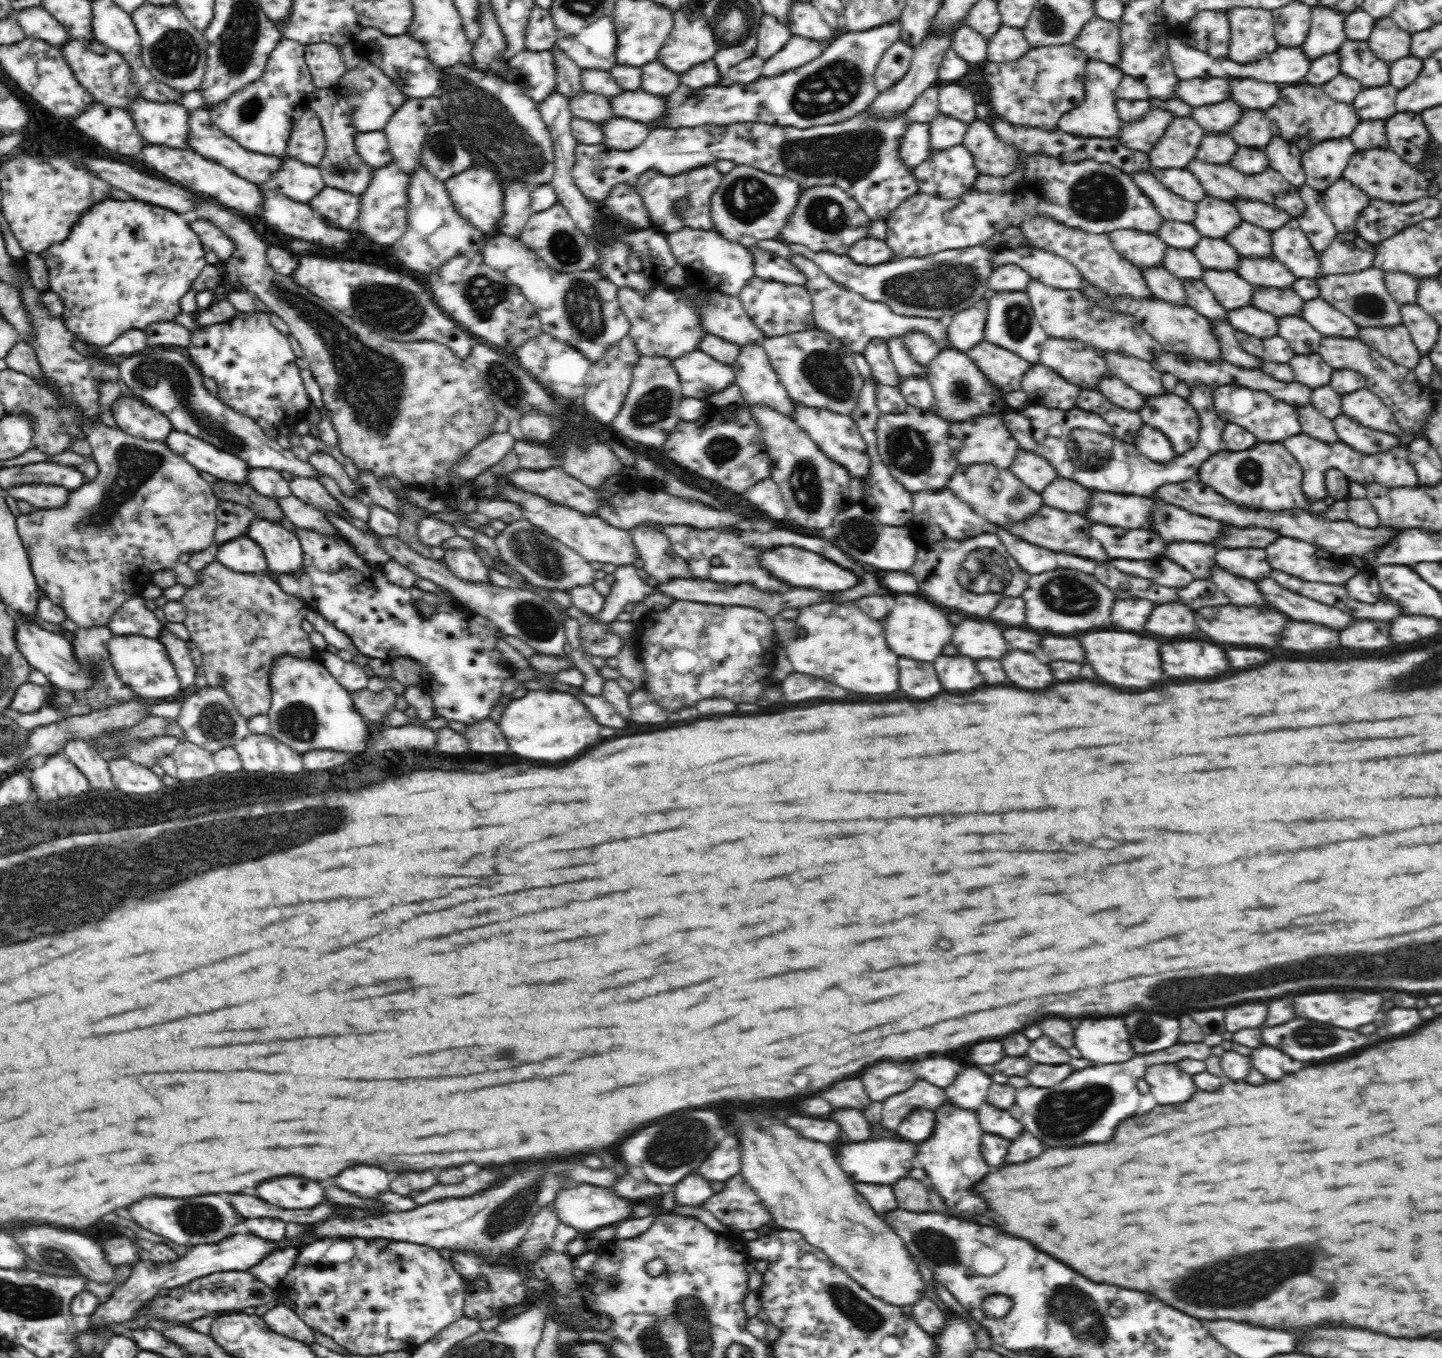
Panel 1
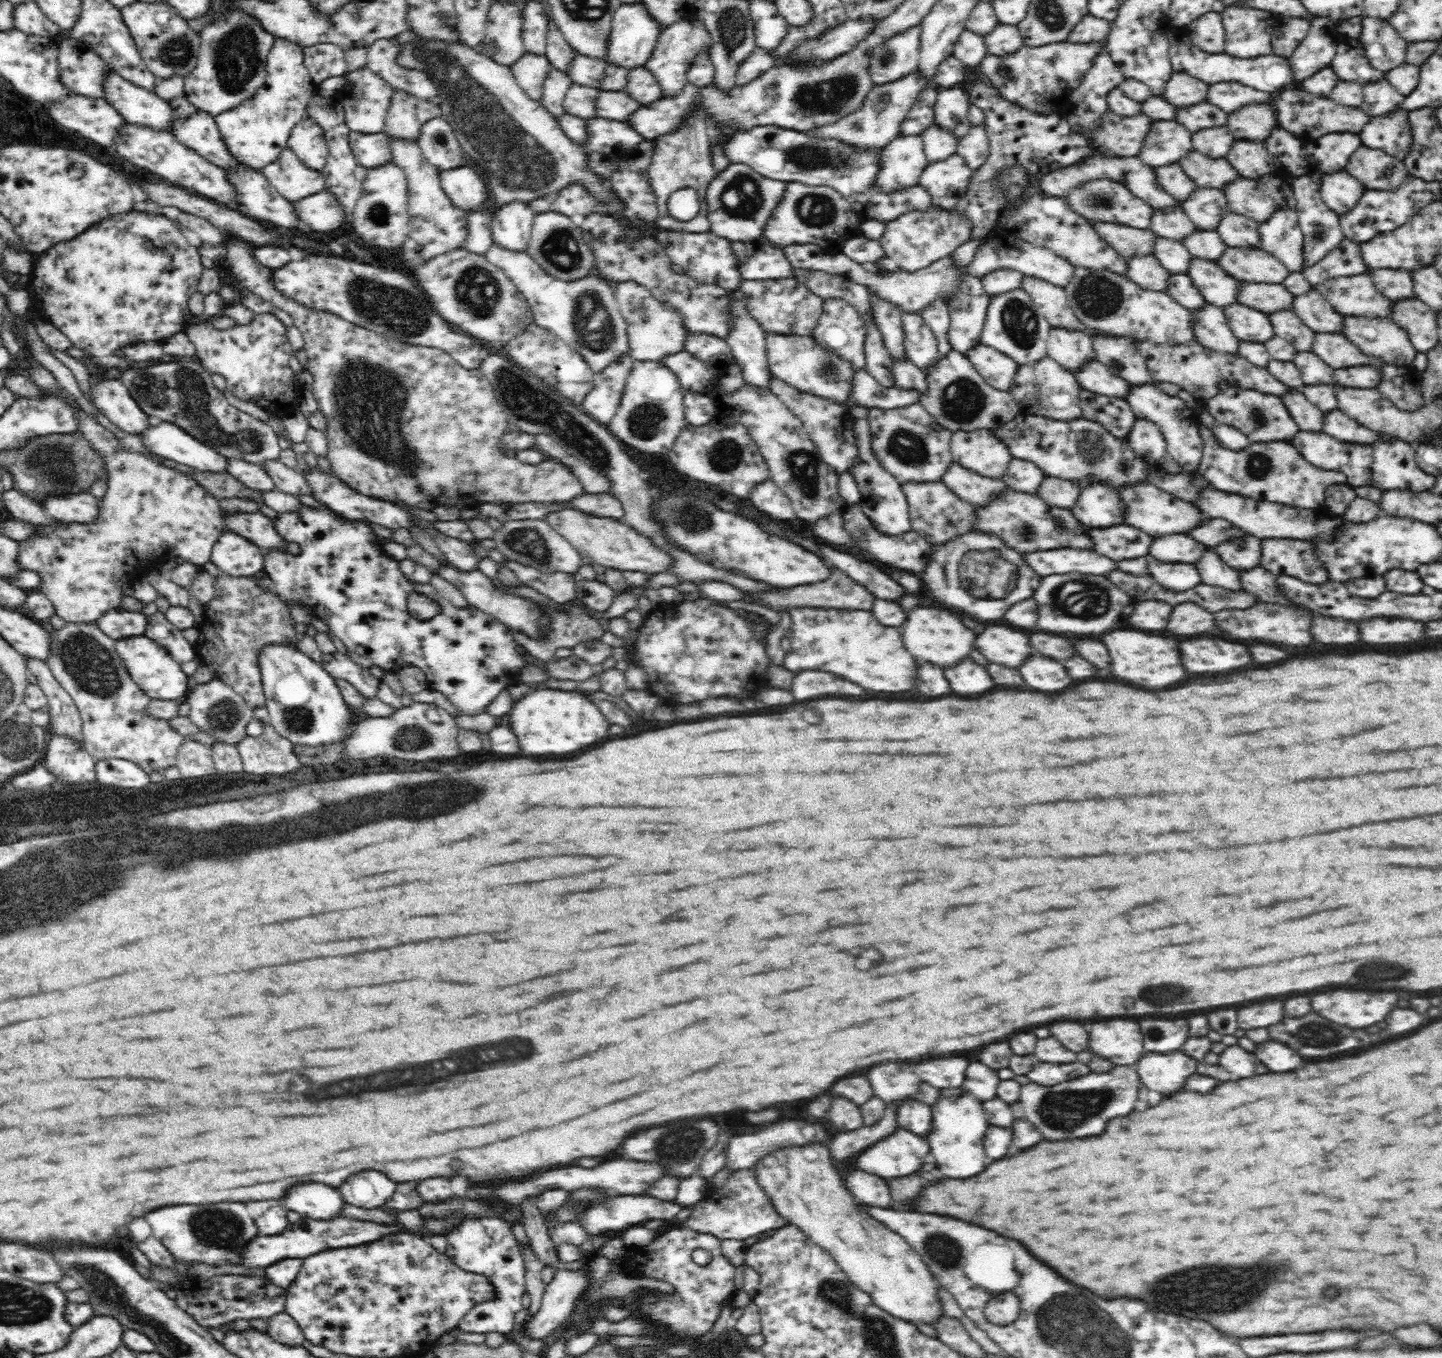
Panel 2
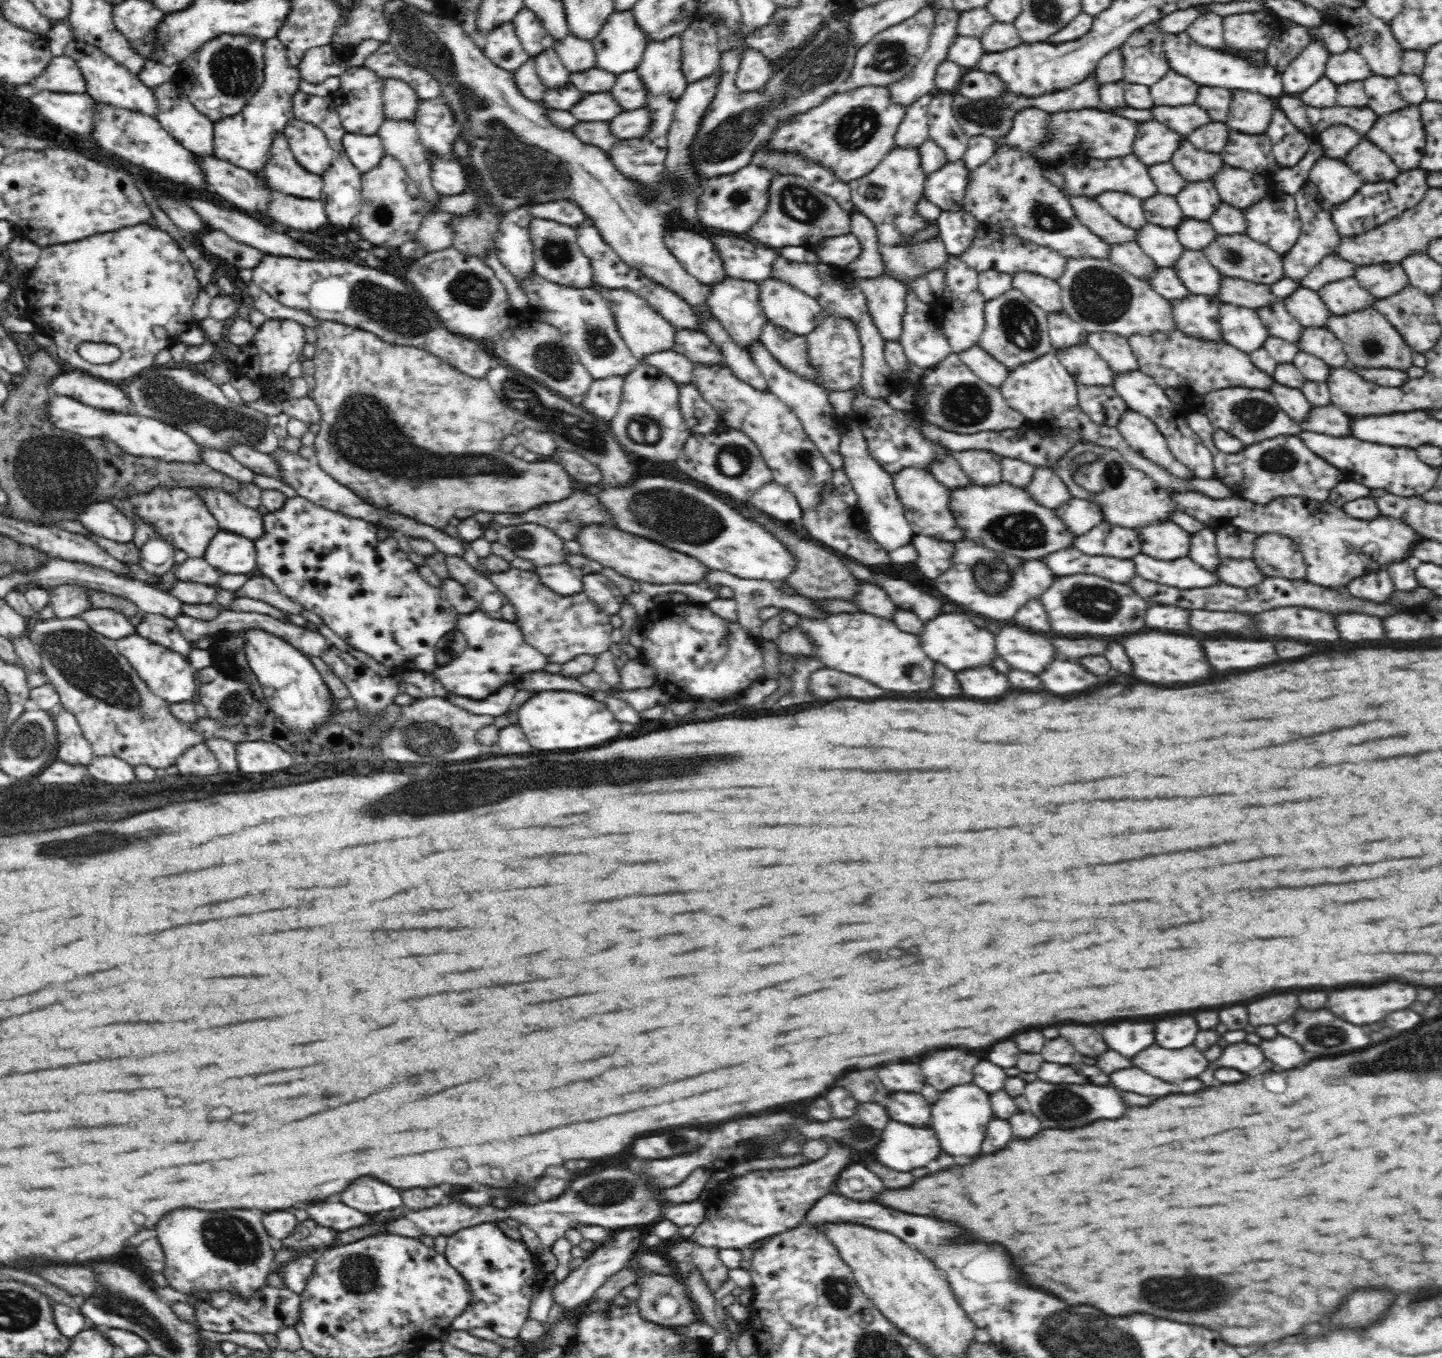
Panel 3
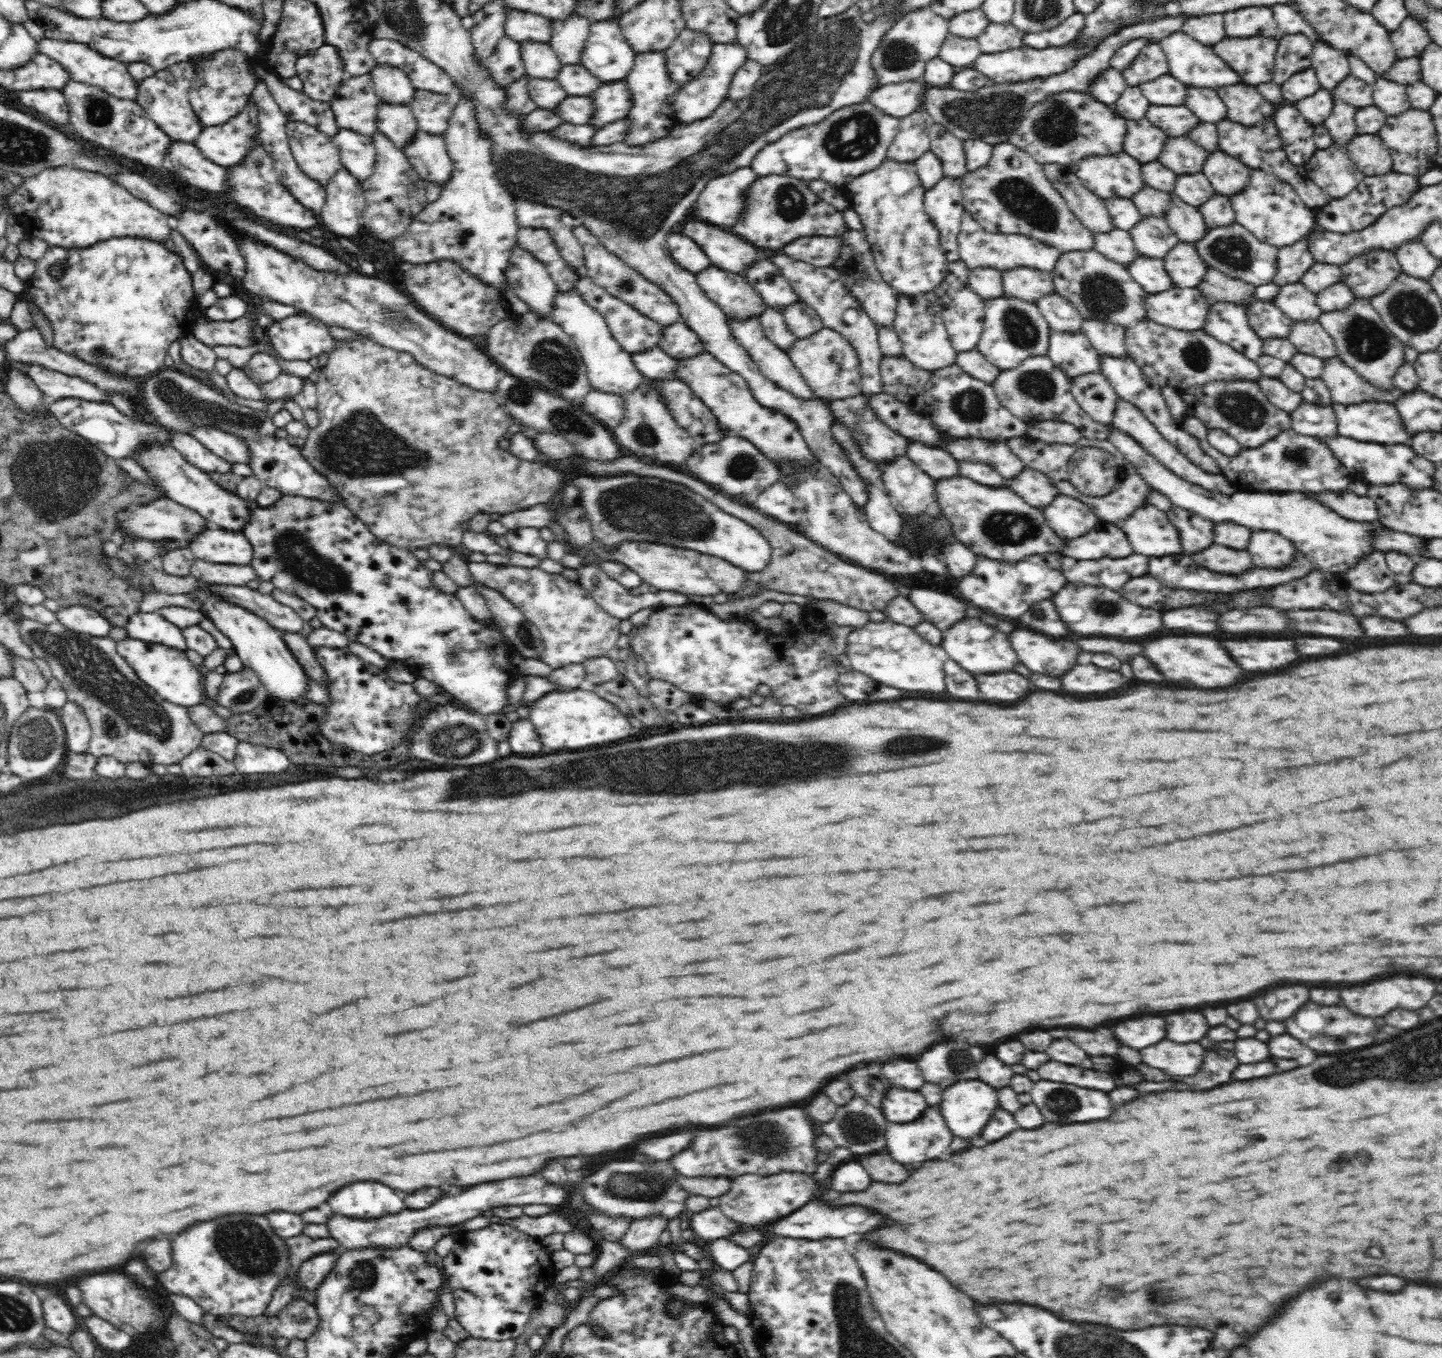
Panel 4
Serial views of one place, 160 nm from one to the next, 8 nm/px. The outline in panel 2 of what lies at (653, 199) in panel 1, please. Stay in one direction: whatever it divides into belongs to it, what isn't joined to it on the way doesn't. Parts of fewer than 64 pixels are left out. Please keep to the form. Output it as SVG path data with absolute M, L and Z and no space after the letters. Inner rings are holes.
M695 113L686 120L682 128L676 132L658 137L657 148L654 149L650 166L646 168L646 177L650 185L651 193L654 194L656 205L658 206L658 218L656 226L670 231L690 230L690 232L710 232L710 222L707 216L707 203L702 202L700 214L692 218L689 222L679 222L667 215L667 202L670 194L684 188L692 188L698 192L700 200L705 200L706 192L710 182L718 177L719 171L714 168L711 129L708 128L705 118L701 113Z

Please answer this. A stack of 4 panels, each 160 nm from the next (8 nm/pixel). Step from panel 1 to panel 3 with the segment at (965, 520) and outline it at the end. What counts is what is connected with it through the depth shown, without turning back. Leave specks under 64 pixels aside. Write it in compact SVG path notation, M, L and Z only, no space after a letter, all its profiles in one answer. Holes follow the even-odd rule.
M914 468L900 470L892 475L894 487L898 497L906 509L906 518L915 534L935 538L942 542L953 542L964 537L962 527L957 525L954 517L950 498L953 496L951 489L946 488L934 475L926 470Z

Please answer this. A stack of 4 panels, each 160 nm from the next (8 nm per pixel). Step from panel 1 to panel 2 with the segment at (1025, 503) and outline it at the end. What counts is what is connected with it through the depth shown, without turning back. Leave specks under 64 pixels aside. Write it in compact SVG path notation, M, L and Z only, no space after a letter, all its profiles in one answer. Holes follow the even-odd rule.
M953 462L941 480L958 498L975 509L986 508L1010 490L1004 478L992 478Z

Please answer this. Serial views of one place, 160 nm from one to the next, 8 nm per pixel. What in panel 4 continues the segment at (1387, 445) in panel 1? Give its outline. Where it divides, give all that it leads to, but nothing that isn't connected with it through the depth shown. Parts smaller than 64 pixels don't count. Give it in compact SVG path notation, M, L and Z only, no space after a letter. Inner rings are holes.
M1302 404L1298 410L1290 413L1291 428L1296 433L1314 438L1338 435L1338 419L1332 406Z

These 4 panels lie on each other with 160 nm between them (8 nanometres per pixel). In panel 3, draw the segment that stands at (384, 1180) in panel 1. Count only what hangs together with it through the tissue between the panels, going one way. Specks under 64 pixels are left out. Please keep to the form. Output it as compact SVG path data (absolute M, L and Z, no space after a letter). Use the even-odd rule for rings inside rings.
M374 1176L356 1178L342 1194L342 1202L360 1212L380 1212L402 1204L402 1192Z

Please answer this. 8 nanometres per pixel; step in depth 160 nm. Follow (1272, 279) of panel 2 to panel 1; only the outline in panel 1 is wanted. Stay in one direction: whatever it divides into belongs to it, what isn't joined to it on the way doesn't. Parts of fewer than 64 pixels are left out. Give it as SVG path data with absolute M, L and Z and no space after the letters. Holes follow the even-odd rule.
M1242 256L1238 264L1238 275L1254 286L1264 289L1292 289L1297 278L1273 257L1251 258Z

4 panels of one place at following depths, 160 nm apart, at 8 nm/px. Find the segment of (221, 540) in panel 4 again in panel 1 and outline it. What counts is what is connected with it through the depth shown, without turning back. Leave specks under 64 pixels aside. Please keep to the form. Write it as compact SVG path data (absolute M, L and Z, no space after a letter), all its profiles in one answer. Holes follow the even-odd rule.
M248 536L218 546L216 559L239 573L257 573L267 568L263 548Z

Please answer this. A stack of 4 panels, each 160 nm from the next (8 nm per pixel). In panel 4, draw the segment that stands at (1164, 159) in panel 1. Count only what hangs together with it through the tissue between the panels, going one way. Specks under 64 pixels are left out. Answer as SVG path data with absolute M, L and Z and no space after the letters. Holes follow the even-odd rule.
M1146 118L1128 122L1128 136L1125 138L1124 150L1140 163L1157 161L1168 136L1162 128L1154 126Z

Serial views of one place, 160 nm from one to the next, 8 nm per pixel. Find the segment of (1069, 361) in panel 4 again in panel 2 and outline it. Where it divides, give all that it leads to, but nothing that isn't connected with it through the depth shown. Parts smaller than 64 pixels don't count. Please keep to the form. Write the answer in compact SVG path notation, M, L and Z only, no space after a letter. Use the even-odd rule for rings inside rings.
M1097 360L1082 366L1082 370L1078 370L1075 377L1082 388L1102 396L1121 398L1126 401L1130 394L1131 384L1126 382L1126 379L1114 375Z

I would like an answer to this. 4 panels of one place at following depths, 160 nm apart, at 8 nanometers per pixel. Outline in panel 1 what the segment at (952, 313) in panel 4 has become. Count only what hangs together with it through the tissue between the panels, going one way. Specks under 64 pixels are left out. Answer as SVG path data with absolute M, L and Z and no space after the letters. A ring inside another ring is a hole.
M981 301L974 308L960 311L954 318L948 319L948 338L960 351L967 351L985 340L988 302Z

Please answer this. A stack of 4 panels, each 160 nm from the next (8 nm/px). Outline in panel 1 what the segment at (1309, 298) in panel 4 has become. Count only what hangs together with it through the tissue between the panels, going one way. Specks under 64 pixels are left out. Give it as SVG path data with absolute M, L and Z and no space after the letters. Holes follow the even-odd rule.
M1316 298L1305 302L1302 318L1308 320L1318 332L1324 336L1336 336L1336 338L1357 338L1360 327L1349 316L1344 316L1334 306L1326 304L1323 299Z

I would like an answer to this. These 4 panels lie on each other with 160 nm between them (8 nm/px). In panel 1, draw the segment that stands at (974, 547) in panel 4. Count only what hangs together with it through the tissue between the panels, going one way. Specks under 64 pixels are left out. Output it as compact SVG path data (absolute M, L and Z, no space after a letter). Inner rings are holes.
M1046 505L1034 518L1026 520L1022 524L1002 527L1032 544L1038 544L1038 546L1048 548L1051 551L1054 550L1054 552L1064 552L1064 554L1072 554L1072 556L1084 556L1084 558L1096 560L1096 562L1110 560L1110 556L1104 550L1104 546L1096 538L1090 536L1090 522L1086 520L1086 517L1078 516L1076 513L1066 514L1062 510L1056 510Z

